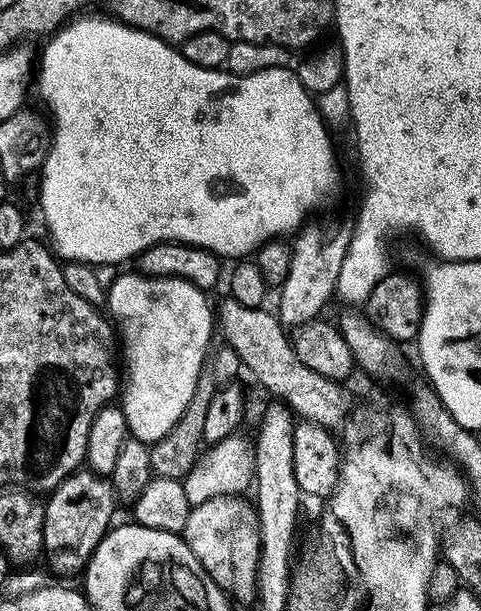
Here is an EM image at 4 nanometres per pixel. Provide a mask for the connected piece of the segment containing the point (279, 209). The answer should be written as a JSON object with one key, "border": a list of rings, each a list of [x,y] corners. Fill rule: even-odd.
{"border":[[[81,16],[64,23],[45,41],[47,44],[42,48],[42,61],[38,60],[36,64],[38,92],[54,115],[54,141],[48,144],[40,169],[40,208],[46,219],[46,228],[54,239],[53,247],[63,261],[81,260],[91,266],[118,264],[129,256],[137,257],[164,240],[206,248],[220,258],[246,258],[257,253],[269,240],[297,233],[311,219],[310,212],[316,211],[333,194],[338,184],[338,160],[334,157],[330,132],[314,105],[315,97],[290,68],[269,68],[256,74],[237,76],[217,68],[192,66],[192,62],[188,62],[188,58],[184,58],[175,45],[167,44],[150,32],[132,28],[117,18],[109,20],[106,16]]]}

